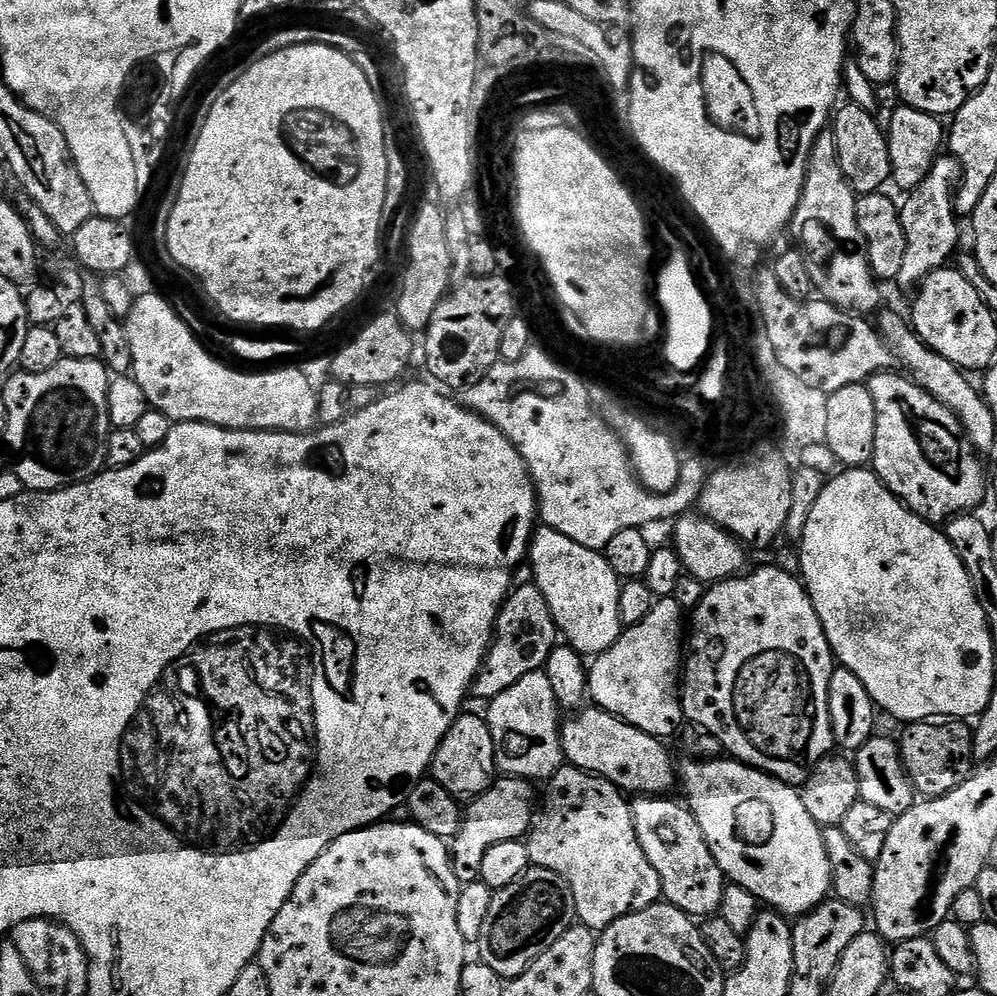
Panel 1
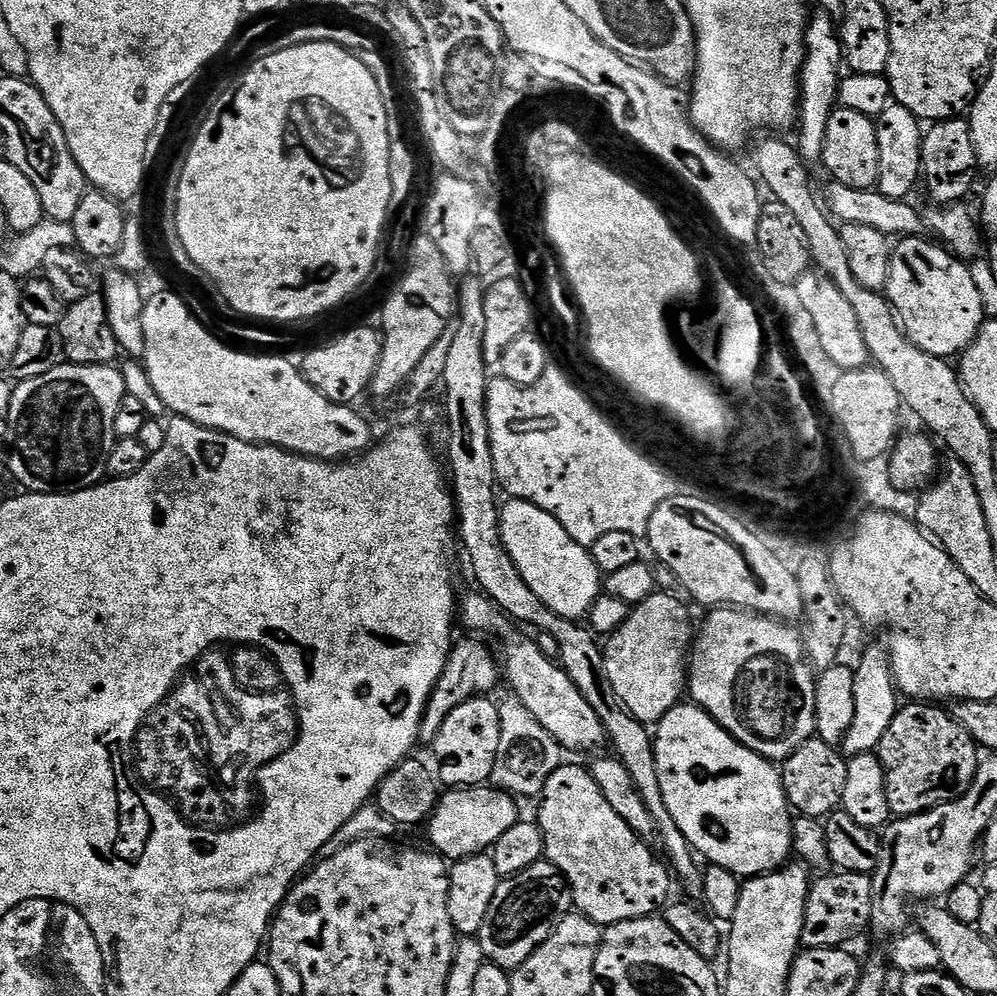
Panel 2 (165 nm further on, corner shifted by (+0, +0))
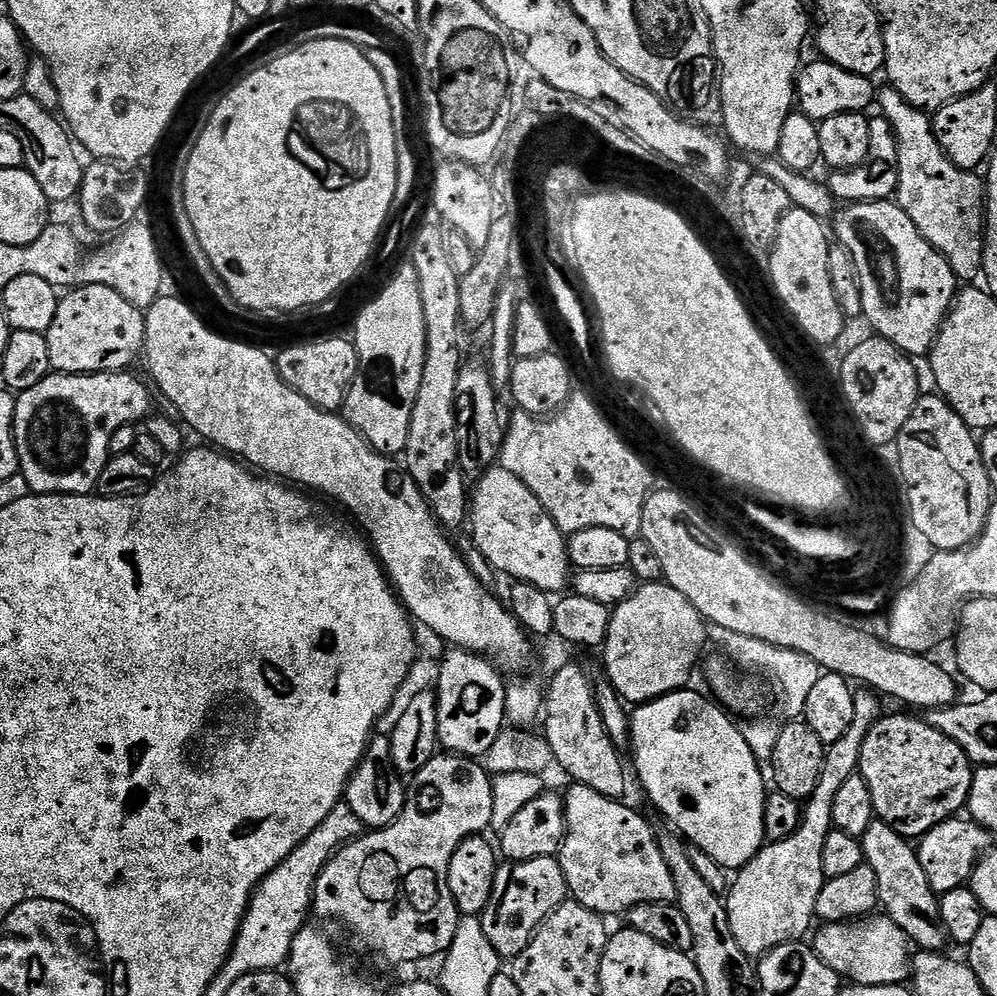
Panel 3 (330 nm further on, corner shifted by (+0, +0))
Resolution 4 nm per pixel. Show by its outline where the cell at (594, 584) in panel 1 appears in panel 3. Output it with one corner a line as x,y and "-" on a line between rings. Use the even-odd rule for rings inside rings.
493,466
475,481
474,491
470,496
470,528
472,524
472,536
474,547
482,550
482,554
490,562
490,566
495,568
497,573
513,576
513,581
524,581
533,584
549,594
560,594
564,588
570,584
570,561
568,558
568,541
565,533
546,514
542,502
534,498
532,493
521,480
514,478
503,466

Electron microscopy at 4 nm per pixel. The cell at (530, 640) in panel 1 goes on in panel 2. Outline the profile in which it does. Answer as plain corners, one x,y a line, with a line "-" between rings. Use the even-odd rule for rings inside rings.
457,639
453,643
444,672
438,678
438,682
430,694
428,704
424,708
424,717
420,723
419,743
421,745
431,746
434,743
438,730
442,730
442,722
446,722
446,718
450,718
450,713
458,710
458,706
462,706
462,702
487,697
492,694
488,692
495,690
496,683
501,683
502,668
497,657
496,660
492,657
491,650
480,641
483,639
468,639
472,640

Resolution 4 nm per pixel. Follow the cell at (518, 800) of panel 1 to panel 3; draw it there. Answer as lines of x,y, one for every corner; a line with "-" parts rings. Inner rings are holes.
437,754
433,756
422,770
418,770
411,777
410,787
406,792
404,809
395,822
385,828
365,831
357,840
351,840
345,844
335,856
332,857
322,874
316,879
316,891
314,893
314,912
317,912
324,920
333,920
341,924
348,932
353,932
352,948
360,956
368,956
368,960
376,968
400,968
403,964
412,964
415,960
428,960
431,956
443,957
449,946
454,942
454,934
458,934
458,926
462,919
462,913
456,908
454,898
450,894
448,885
448,871
450,870
450,858
454,858
454,850
463,840
471,836
479,836
487,833
492,827
491,814
494,811
494,794
492,793
493,777
483,763
466,756
454,756
451,754

